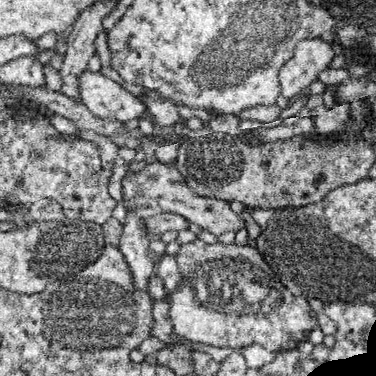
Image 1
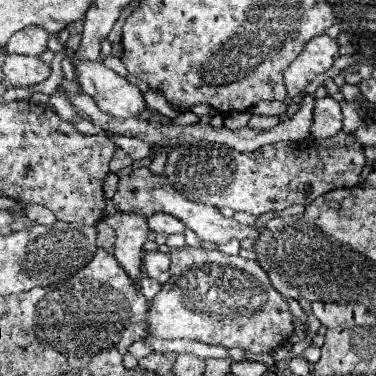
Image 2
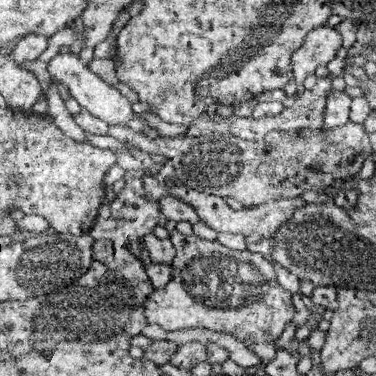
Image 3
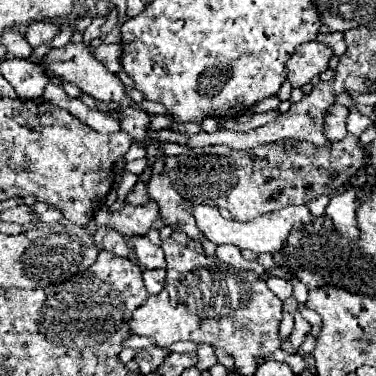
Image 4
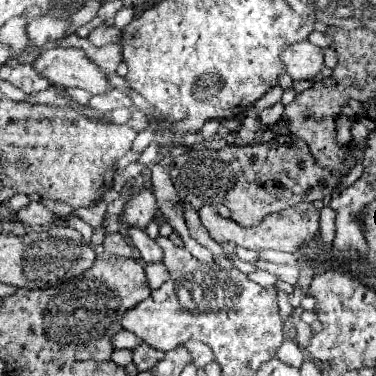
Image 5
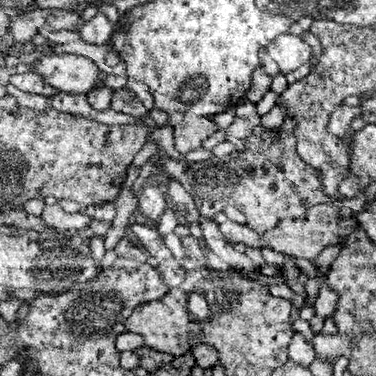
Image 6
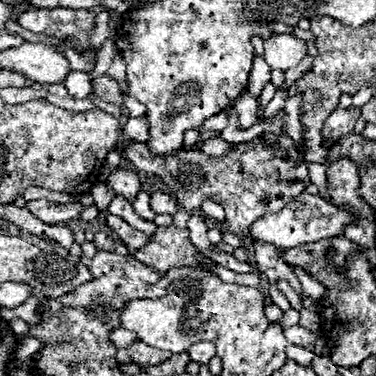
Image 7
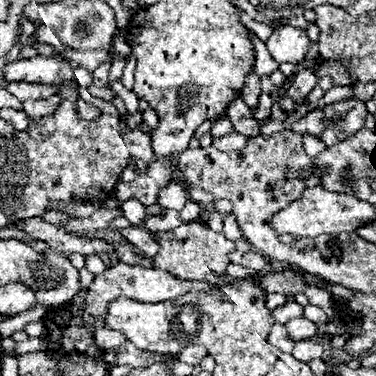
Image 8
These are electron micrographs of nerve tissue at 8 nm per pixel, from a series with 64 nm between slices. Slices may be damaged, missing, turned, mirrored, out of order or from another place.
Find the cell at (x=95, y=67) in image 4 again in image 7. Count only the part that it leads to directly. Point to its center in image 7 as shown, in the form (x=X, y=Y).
(x=46, y=65)

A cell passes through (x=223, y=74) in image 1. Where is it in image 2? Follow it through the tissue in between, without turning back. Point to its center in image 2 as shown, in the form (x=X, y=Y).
(x=221, y=39)

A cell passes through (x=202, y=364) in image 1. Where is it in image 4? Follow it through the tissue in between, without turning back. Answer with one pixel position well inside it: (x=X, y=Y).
(x=171, y=369)

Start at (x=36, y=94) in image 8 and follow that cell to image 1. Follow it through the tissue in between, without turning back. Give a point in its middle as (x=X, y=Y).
(x=27, y=71)

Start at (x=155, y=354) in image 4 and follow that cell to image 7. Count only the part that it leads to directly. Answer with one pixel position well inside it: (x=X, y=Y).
(x=144, y=356)

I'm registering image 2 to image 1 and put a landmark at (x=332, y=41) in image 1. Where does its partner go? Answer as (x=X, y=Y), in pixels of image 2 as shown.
(x=341, y=37)

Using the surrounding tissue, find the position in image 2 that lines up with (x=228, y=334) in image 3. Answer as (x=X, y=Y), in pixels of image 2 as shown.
(x=222, y=345)

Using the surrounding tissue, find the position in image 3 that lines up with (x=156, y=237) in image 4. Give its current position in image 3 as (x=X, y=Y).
(x=162, y=226)

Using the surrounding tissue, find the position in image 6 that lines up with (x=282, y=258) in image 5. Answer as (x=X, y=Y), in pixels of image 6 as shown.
(x=293, y=262)

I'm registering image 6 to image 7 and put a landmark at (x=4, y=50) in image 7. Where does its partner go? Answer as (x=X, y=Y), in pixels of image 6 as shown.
(x=27, y=58)

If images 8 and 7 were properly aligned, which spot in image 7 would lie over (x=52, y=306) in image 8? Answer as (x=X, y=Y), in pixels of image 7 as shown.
(x=58, y=302)

